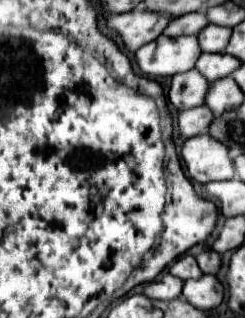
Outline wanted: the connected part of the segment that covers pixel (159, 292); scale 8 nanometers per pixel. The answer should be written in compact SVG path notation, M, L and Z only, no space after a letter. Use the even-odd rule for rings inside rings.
M167 273L163 279L159 281L153 281L145 287L145 295L149 299L177 299L181 295L181 287L183 287L183 281L179 277L173 277L171 273Z

